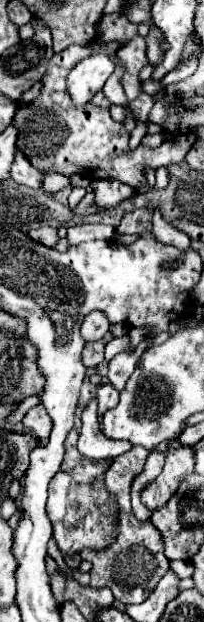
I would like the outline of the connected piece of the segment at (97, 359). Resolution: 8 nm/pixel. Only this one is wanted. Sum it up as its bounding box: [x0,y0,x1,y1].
[83,331,113,369]

